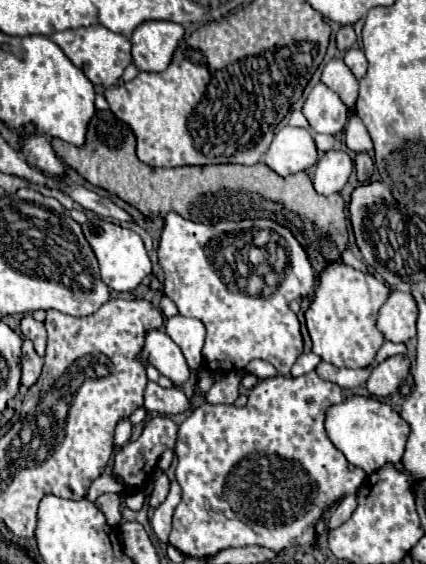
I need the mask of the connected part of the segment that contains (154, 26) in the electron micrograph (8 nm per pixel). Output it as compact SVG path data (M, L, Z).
M150 20L132 32L132 58L138 70L162 72L168 68L184 28L176 22Z

